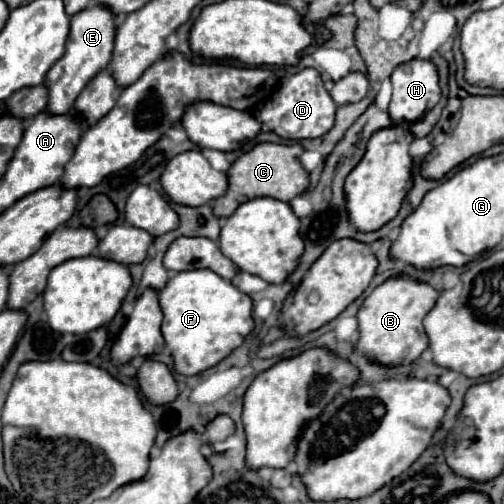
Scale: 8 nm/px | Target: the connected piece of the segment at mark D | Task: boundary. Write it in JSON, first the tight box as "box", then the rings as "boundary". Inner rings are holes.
{"box":[254,69,336,141],"boundary":[[[302,69],[294,75],[282,77],[274,95],[268,101],[264,101],[254,115],[258,121],[266,123],[276,135],[284,139],[302,141],[328,133],[334,125],[334,113],[336,113],[336,103],[324,89],[320,73],[316,69]]]}

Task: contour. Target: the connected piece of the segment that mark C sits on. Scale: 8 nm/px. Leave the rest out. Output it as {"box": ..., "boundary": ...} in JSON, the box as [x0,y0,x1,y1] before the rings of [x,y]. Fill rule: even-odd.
{"box":[212,143,310,217],"boundary":[[[256,143],[248,153],[242,153],[226,171],[228,189],[222,197],[214,199],[212,211],[216,217],[230,217],[236,207],[254,197],[274,197],[280,201],[290,201],[302,193],[306,193],[310,185],[310,175],[300,163],[304,147],[300,143],[280,145],[280,143]]]}

